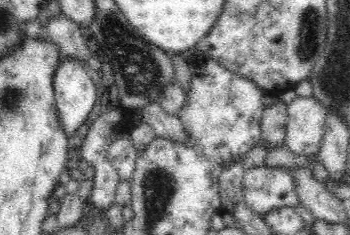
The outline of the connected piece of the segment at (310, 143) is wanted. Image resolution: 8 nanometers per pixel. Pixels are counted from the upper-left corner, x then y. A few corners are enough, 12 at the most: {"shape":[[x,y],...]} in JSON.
{"shape":[[313,98],[287,105],[286,147],[319,153],[327,111]]}

